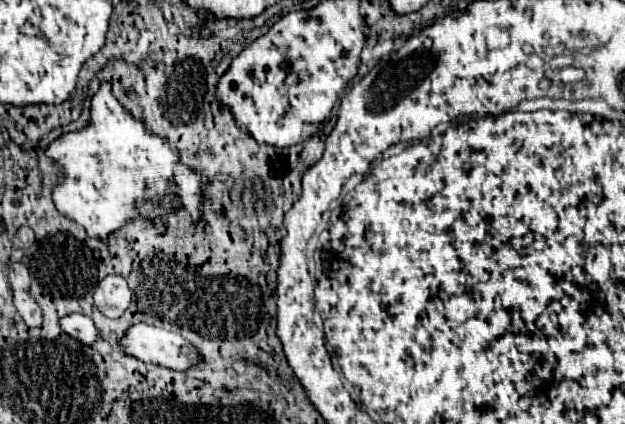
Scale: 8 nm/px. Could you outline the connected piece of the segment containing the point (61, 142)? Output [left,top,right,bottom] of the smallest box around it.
[46,82,204,238]

